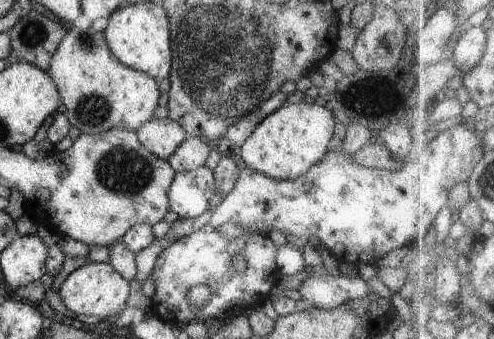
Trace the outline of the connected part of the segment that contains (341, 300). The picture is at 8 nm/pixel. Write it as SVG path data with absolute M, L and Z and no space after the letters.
M325 270L312 273L297 291L310 306L324 311L332 311L352 299L364 299L370 293L368 283L358 276L334 276Z

